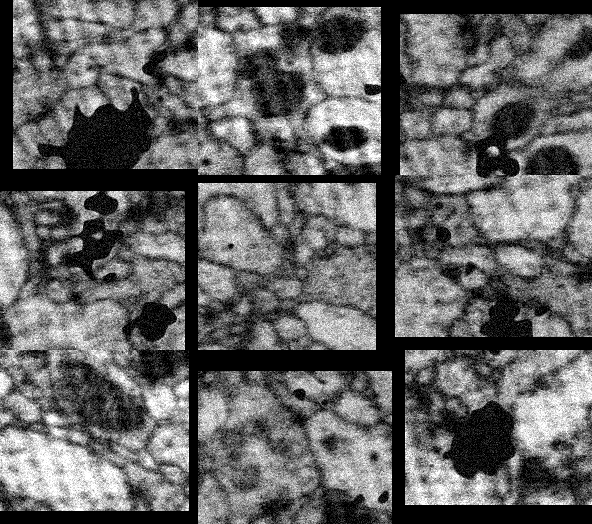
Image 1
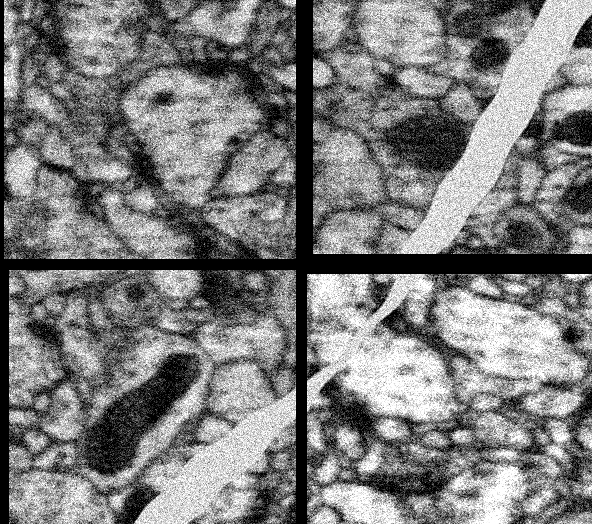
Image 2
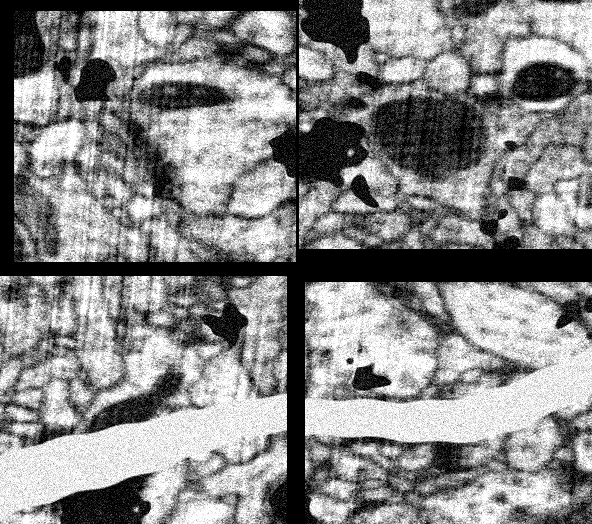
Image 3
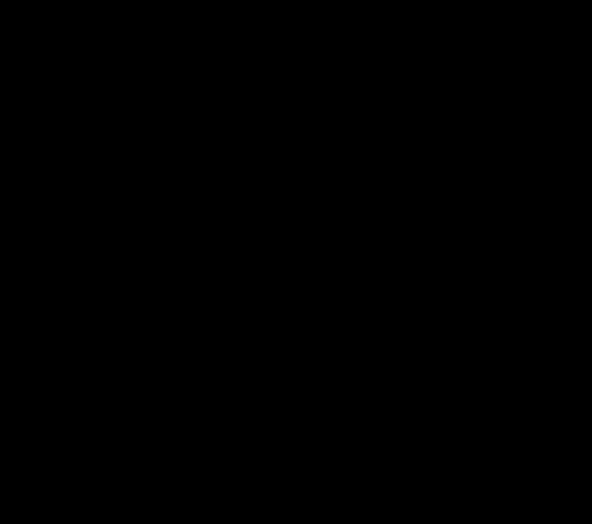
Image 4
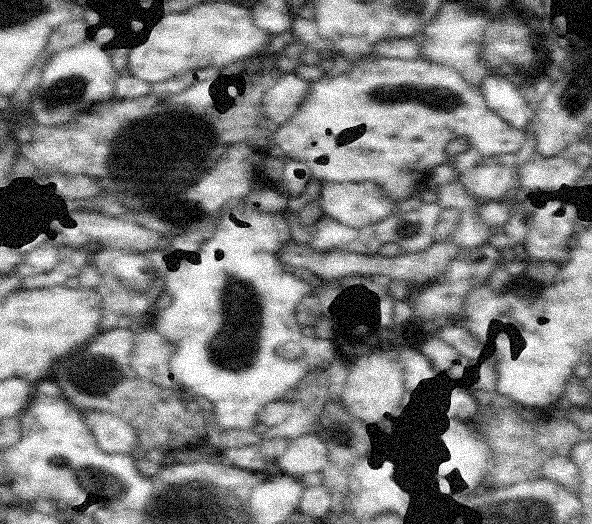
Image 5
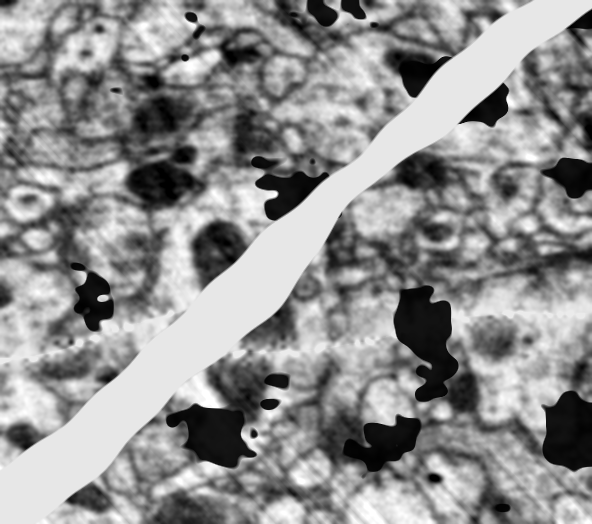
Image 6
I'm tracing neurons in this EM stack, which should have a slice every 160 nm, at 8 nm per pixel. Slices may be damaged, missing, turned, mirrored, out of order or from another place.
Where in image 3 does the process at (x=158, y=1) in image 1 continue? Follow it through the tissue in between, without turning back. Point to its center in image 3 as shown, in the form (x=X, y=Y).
(x=532, y=445)

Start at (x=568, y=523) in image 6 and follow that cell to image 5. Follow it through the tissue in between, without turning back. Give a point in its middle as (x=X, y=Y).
(x=563, y=472)

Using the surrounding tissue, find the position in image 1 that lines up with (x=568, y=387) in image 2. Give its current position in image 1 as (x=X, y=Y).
(x=164, y=11)

